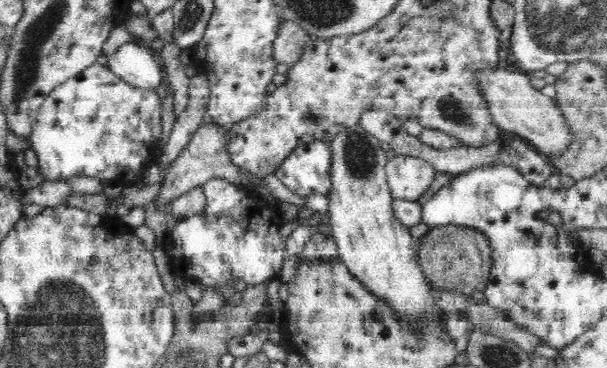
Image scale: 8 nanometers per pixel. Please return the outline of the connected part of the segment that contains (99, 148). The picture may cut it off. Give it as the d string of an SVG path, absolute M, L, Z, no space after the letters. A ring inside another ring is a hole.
M98 63L89 66L89 68L83 70L82 74L71 78L70 81L65 82L63 85L57 86L48 95L39 110L37 122L35 122L30 134L31 147L36 152L38 158L37 168L44 177L44 181L67 182L69 178L76 176L89 176L90 178L98 179L102 183L111 182L123 188L136 186L135 180L145 172L143 171L145 156L147 156L149 150L153 150L153 134L157 138L157 134L161 132L161 100L159 100L159 96L153 90L145 91L129 85L117 74L114 74L107 65L101 66Z

